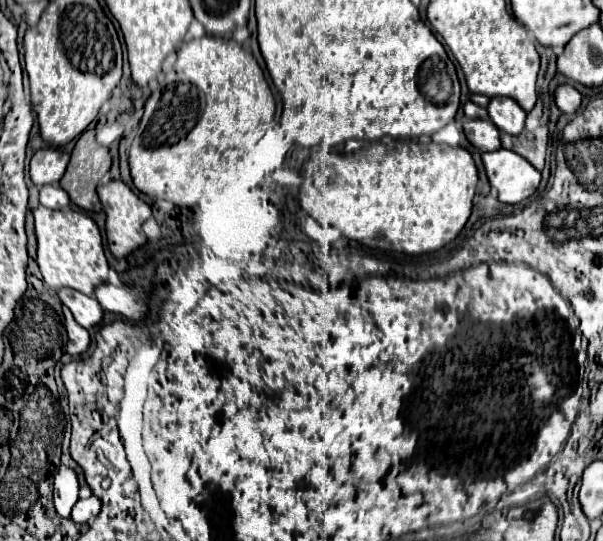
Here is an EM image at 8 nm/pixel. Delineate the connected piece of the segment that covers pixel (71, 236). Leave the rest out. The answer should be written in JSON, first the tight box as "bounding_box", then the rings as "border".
{"bounding_box":[33,205,109,295],"border":[[[41,205],[33,211],[33,217],[39,245],[37,263],[41,267],[43,281],[55,291],[71,287],[85,295],[93,295],[93,287],[97,287],[97,283],[103,283],[109,271],[109,263],[103,251],[103,239],[95,221],[81,211],[73,209],[53,211]]]}

